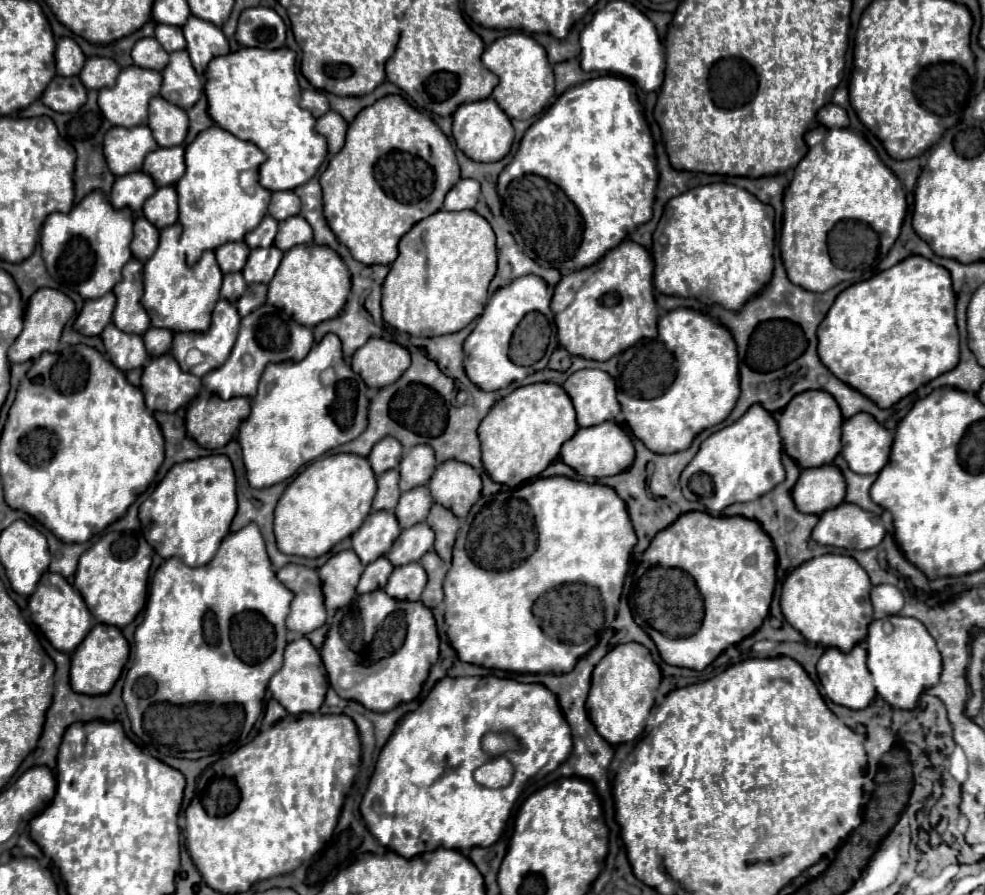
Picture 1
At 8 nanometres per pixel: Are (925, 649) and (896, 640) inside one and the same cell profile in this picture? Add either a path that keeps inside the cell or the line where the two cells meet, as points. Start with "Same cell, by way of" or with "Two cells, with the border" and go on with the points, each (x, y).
Same cell, by way of (919, 652)

